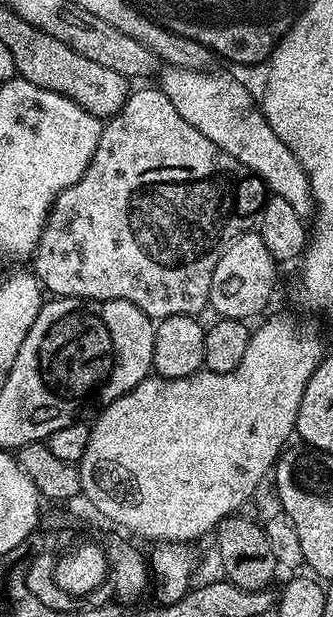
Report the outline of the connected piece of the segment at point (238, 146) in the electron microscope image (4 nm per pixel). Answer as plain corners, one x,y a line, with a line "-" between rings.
193,69
163,70
164,78
158,81
159,88
174,103
174,111
186,119
210,143
214,143
222,151
229,153
238,163
242,163
254,175
258,175
265,183
269,194
286,199
298,215
308,219
313,216
314,202
312,200
312,188
308,182
306,171
302,163
274,135
270,123
263,115
261,106
252,98
252,93
240,81
235,81
228,73
216,73
217,71
205,71
199,73

